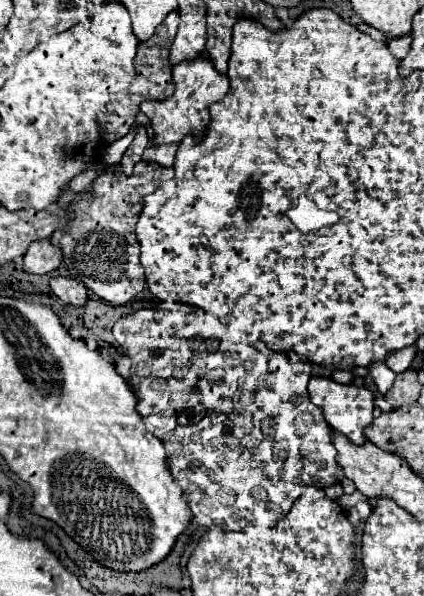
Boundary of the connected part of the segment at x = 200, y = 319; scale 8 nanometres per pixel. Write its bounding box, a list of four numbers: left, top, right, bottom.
[113,302,343,534]

